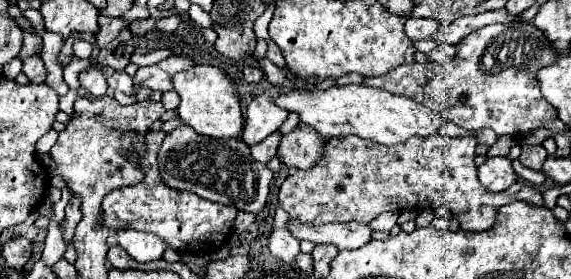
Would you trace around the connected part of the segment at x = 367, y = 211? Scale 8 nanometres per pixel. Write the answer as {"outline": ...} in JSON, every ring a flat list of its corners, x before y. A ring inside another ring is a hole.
{"outline":[[431,135,427,139,409,139,403,145,393,145,393,147,379,145,375,141,367,141,359,137,329,139,323,157,311,169,297,169,293,175,289,175,283,181,283,185,279,187,279,205,289,213,291,219,315,227,325,223,347,223,347,221,369,223,385,211,423,211,423,209,447,207,459,217,461,225,481,227,467,231,489,229,495,223,495,213,501,205,509,205,513,201,543,205,541,193,523,181,517,181,511,189,501,193,483,191,477,179,475,147,477,141,473,137,445,137,445,135]]}

